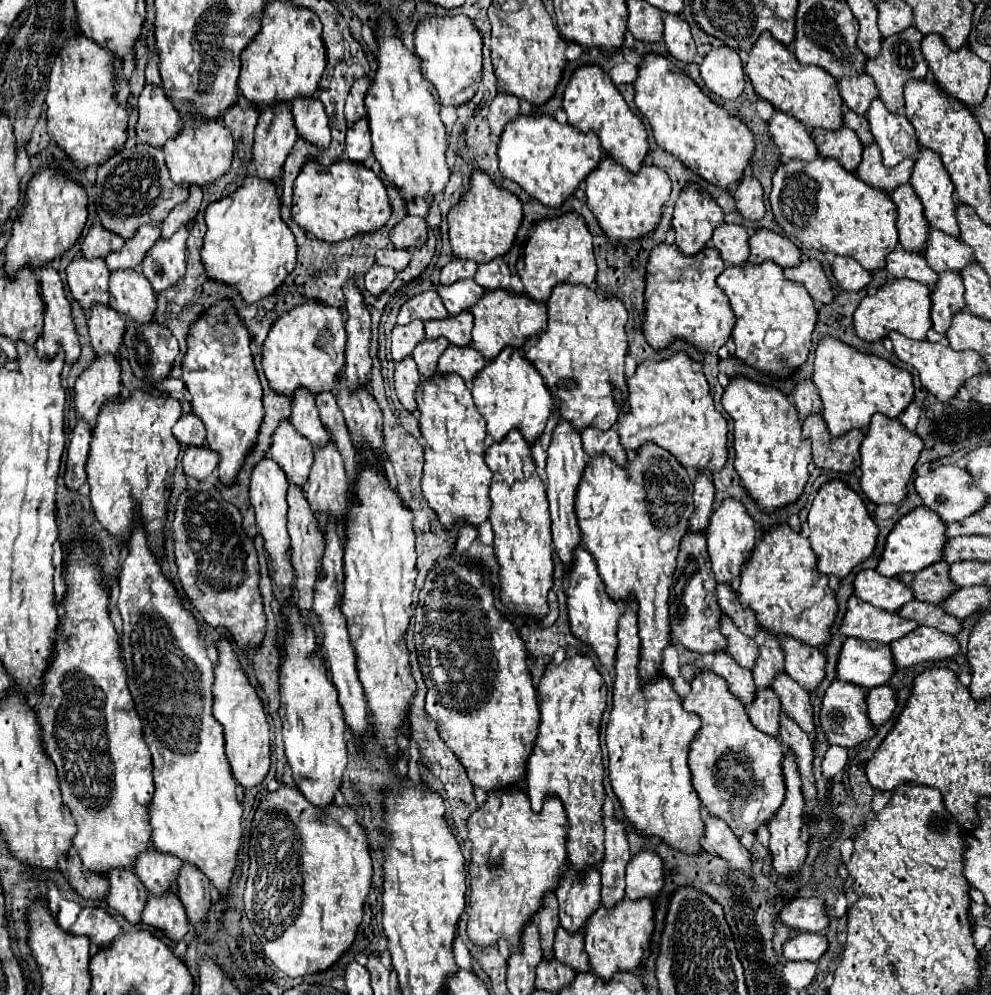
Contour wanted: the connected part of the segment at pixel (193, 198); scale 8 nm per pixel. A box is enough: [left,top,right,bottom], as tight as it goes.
[161,185,203,239]

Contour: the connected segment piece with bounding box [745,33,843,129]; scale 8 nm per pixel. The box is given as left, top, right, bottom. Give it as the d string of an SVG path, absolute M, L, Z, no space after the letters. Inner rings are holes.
M763 33L749 51L749 63L745 65L755 93L767 99L775 109L785 111L799 119L805 127L839 129L843 123L843 99L839 95L835 79L817 65L799 65L795 53L785 45L779 45L771 35Z

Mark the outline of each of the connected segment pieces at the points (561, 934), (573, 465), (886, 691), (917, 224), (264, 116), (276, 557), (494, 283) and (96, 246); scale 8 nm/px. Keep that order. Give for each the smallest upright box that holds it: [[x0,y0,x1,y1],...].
[[555,927,589,971],[547,421,587,567],[867,685,895,727],[891,185,929,251],[253,105,295,181],[251,455,293,603],[475,257,511,289],[81,221,125,259]]

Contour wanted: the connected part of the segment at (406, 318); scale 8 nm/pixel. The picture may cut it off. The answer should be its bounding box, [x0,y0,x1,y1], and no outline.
[397,291,447,325]

